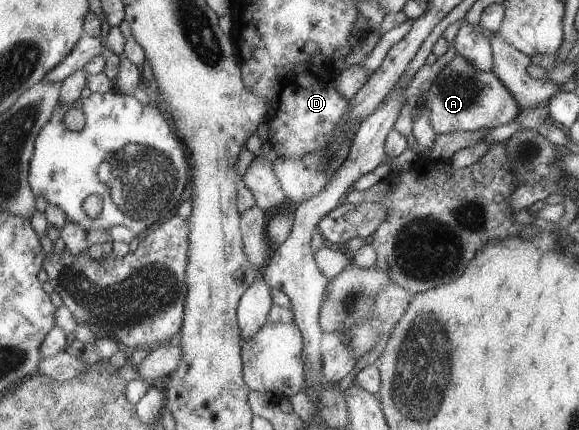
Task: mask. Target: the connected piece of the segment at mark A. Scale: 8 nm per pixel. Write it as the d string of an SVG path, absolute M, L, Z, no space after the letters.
M458 54L436 76L426 101L431 106L431 123L438 135L496 128L512 122L522 111L512 92L493 71L481 71Z

